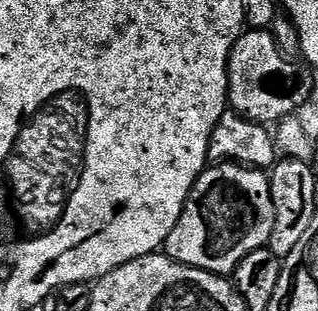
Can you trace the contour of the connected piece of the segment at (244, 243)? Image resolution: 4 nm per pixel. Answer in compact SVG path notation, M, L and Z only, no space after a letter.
M216 164L208 167L196 178L195 185L191 187L191 192L183 203L183 211L176 218L175 225L167 236L166 255L185 266L214 272L216 276L226 277L234 273L235 267L250 252L264 247L270 241L270 199L271 184L266 171L258 168L244 168L242 164Z

